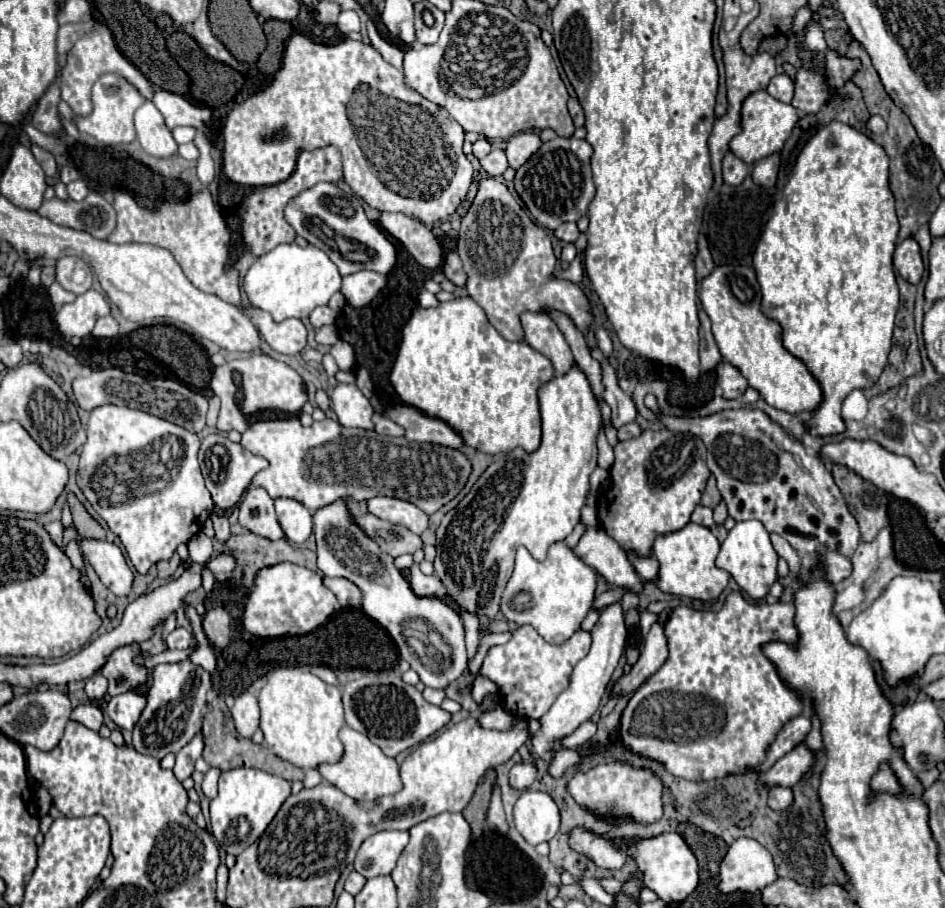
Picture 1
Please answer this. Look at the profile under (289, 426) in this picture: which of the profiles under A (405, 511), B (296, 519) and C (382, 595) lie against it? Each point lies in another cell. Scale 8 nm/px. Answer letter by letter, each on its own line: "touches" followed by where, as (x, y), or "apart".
A: touches (402, 499)
B: touches (296, 500)
C: touches (329, 505)

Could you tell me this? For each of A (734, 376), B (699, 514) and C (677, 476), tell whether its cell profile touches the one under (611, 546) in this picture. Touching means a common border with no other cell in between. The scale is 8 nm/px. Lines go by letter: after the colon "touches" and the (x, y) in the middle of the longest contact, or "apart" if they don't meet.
A: apart
B: apart
C: touches (613, 538)

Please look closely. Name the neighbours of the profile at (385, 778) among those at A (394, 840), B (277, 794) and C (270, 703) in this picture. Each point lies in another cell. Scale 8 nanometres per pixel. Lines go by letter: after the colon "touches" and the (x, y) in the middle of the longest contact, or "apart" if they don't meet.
A: apart
B: apart
C: touches (343, 748)

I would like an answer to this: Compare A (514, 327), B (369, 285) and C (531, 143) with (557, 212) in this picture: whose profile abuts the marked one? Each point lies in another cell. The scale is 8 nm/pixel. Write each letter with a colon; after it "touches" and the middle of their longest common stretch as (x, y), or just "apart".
A: touches (535, 221)
B: apart
C: touches (529, 157)

